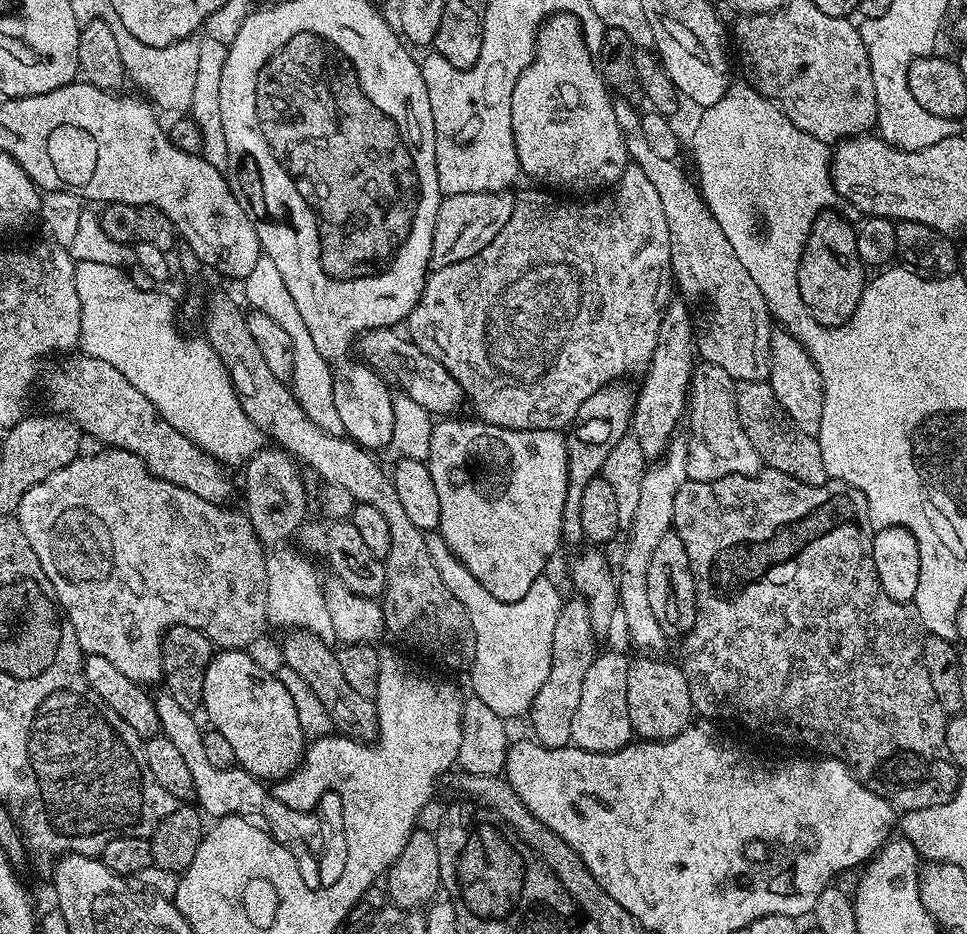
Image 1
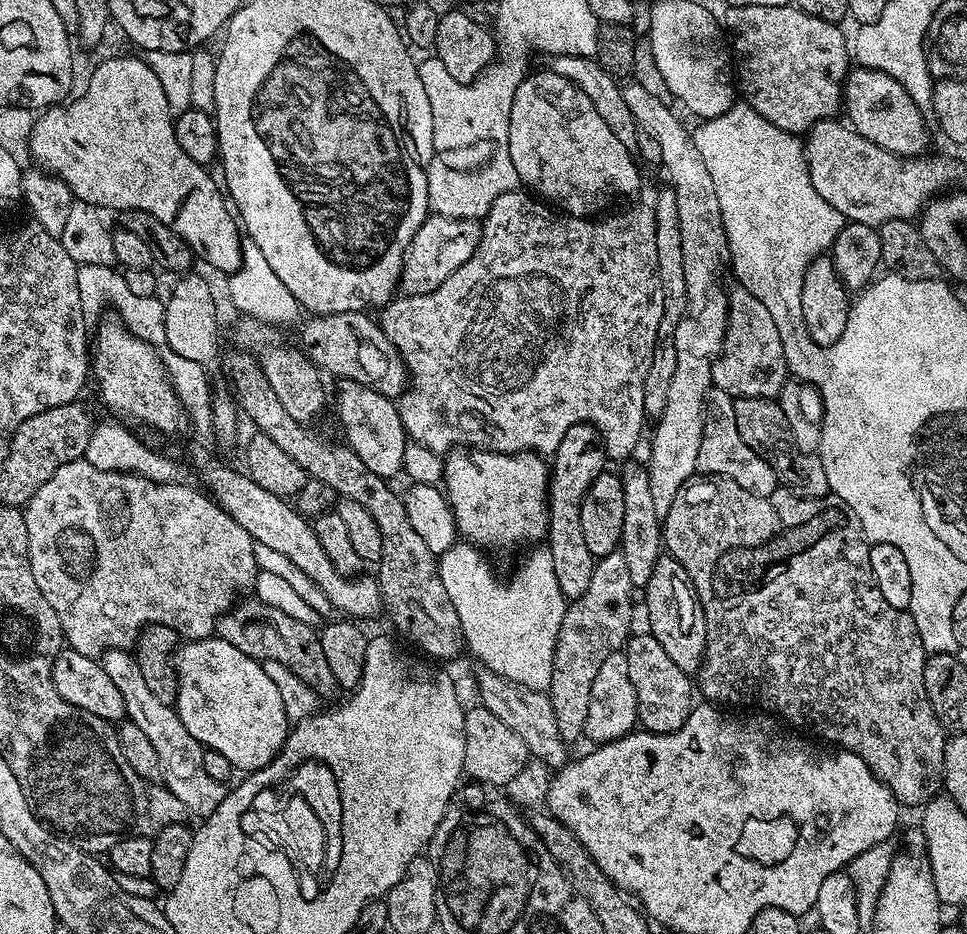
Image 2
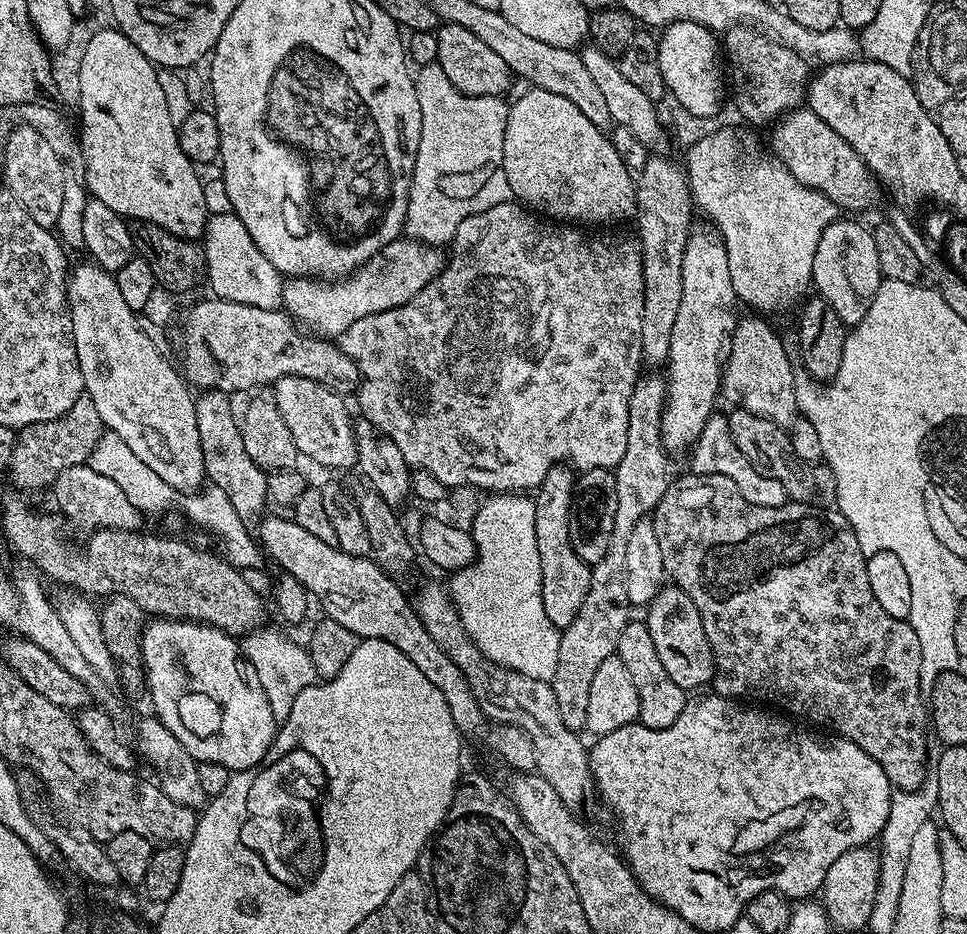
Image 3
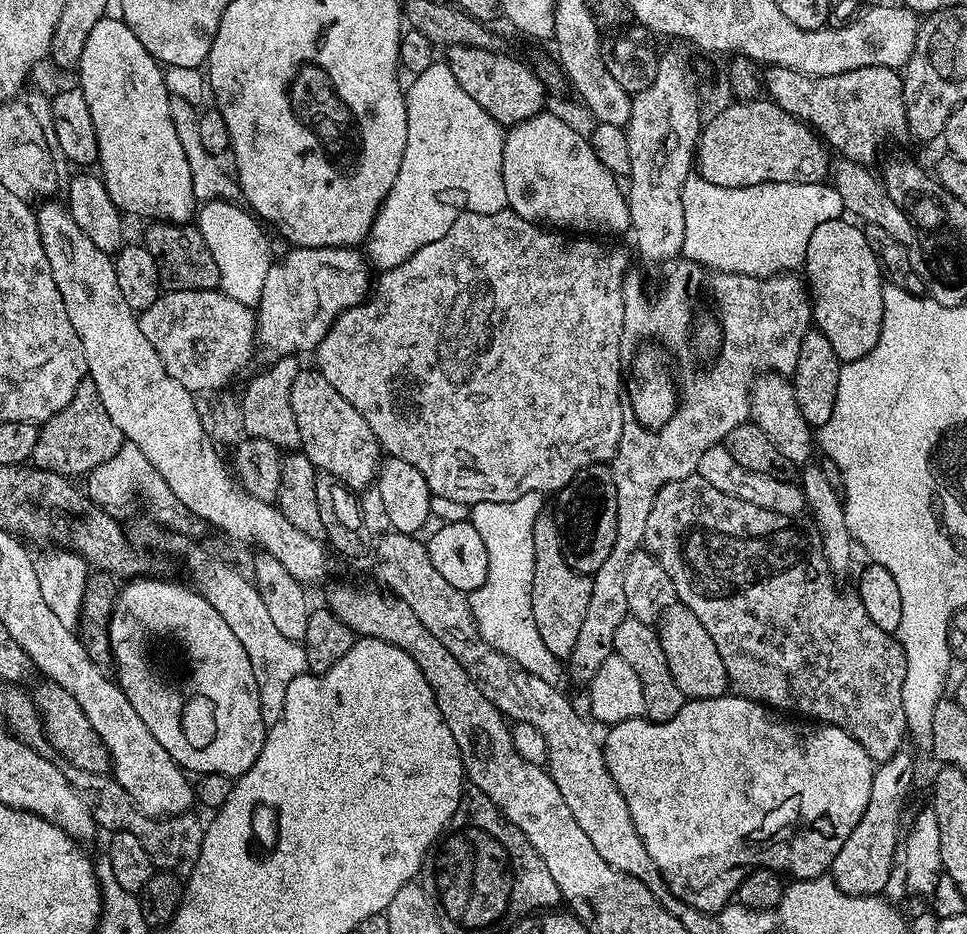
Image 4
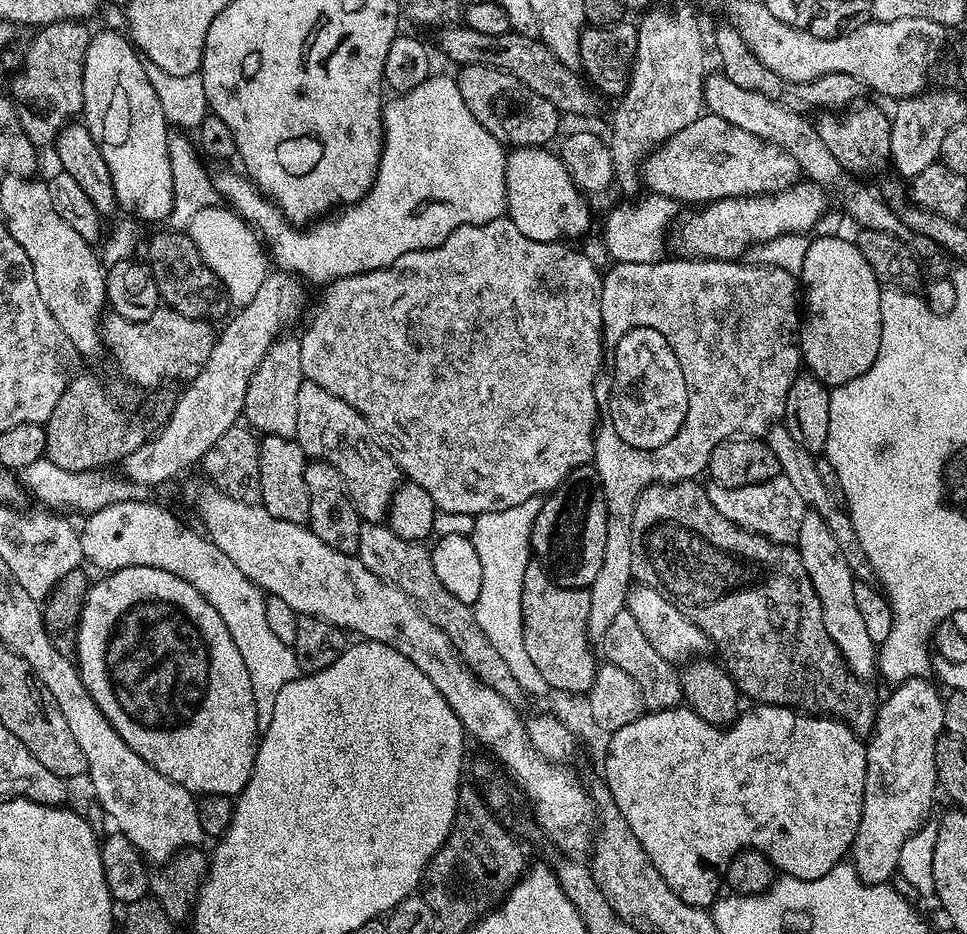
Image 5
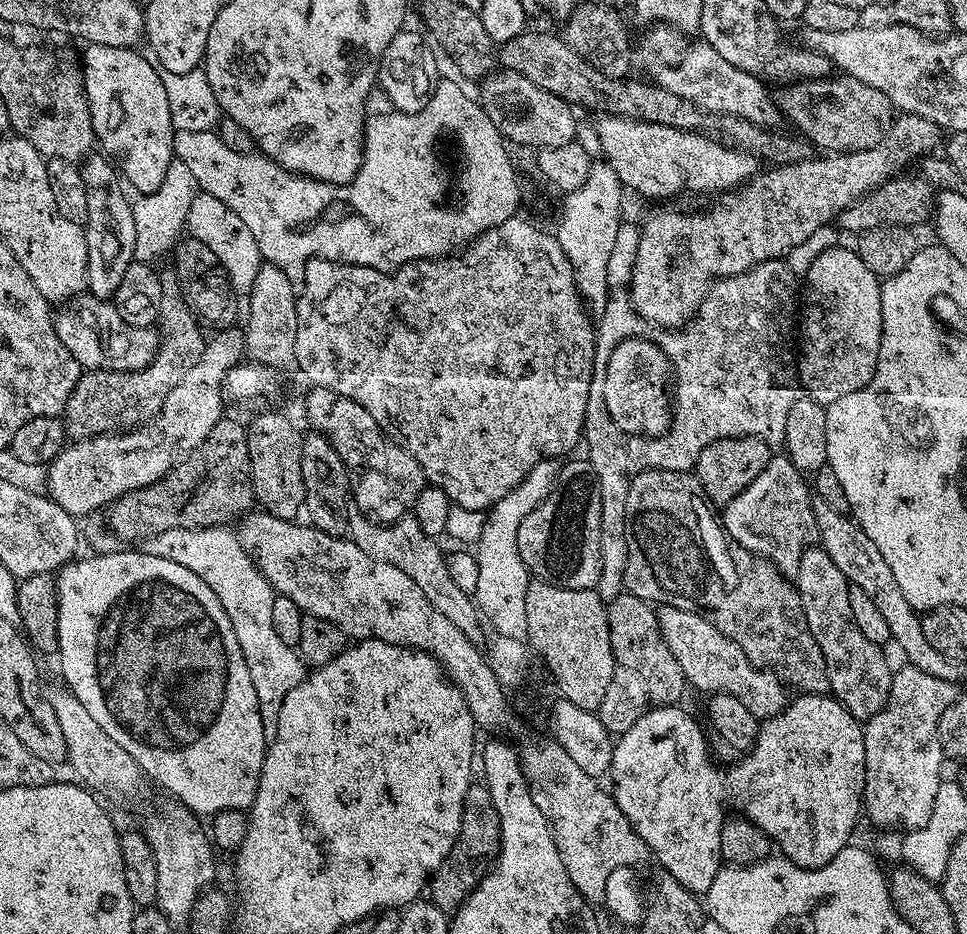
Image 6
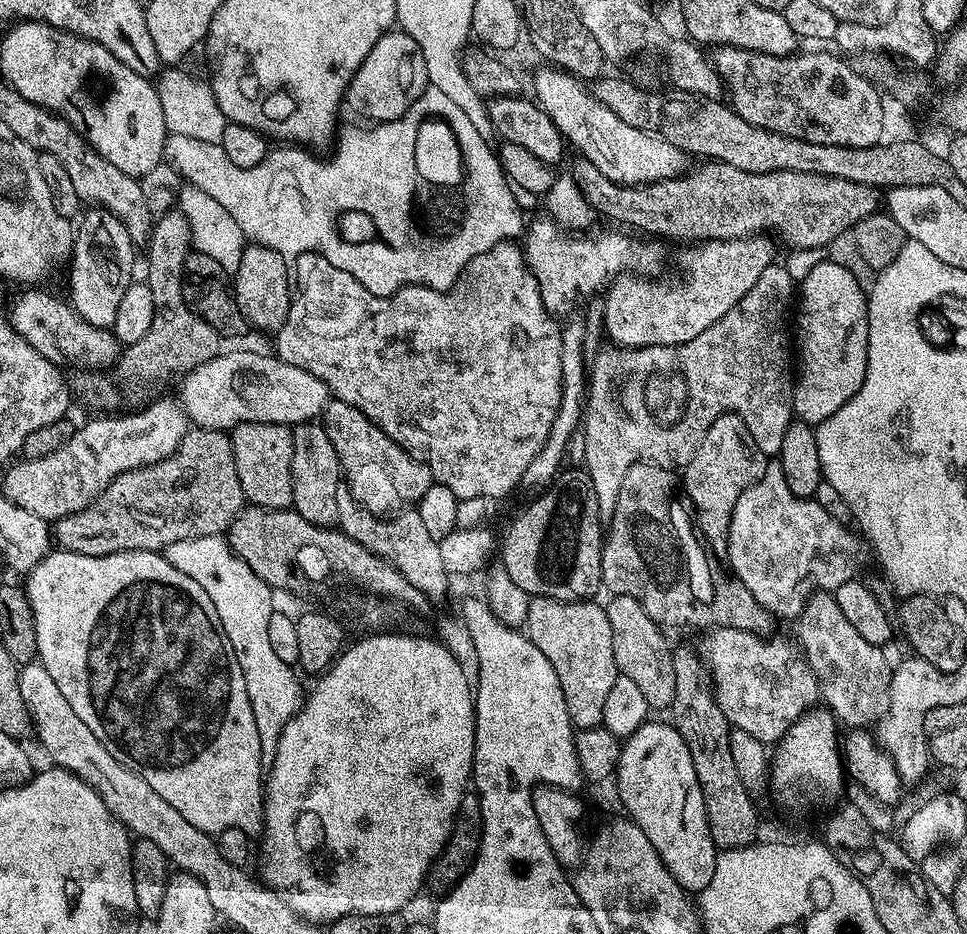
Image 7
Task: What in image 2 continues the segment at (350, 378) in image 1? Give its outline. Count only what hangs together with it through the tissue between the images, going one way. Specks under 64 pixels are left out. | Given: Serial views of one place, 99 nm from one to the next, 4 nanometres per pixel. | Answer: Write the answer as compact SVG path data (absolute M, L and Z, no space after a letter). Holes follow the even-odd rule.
M341 379L336 390L336 412L344 432L343 439L358 458L374 474L391 479L402 469L403 454L408 443L407 432L402 426L399 407L395 401L356 380Z

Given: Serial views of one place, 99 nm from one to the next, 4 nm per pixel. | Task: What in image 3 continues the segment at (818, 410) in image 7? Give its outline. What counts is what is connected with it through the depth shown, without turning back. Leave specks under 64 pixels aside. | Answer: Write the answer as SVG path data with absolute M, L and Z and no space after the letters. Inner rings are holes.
M837 218L832 224L826 226L818 241L818 248L814 253L813 274L811 287L817 288L819 299L832 307L832 312L845 326L855 326L866 318L866 310L870 310L870 302L874 294L878 294L878 286L882 279L878 266L878 246L874 246L874 238L869 229L864 229L856 218Z

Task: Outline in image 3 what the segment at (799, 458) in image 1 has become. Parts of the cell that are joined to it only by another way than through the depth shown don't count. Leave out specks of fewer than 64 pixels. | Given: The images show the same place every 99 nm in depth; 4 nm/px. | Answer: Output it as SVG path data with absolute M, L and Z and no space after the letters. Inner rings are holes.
M733 407L731 411L727 413L727 418L734 446L738 446L742 454L746 454L746 458L760 471L761 476L769 476L774 478L774 482L782 482L789 501L797 504L817 504L820 508L827 508L835 501L836 497L832 494L832 471L826 466L817 467L813 471L809 465L803 464L798 454L794 454L792 437L785 429L772 420L750 414L750 410L745 408ZM812 472L816 472L816 476Z

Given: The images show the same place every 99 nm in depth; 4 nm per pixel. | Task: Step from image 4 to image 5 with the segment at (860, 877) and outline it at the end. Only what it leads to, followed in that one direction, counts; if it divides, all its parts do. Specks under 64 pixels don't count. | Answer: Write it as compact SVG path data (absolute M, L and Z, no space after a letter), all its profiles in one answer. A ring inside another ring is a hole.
M931 679L903 680L891 691L879 705L876 726L866 744L862 818L850 849L850 863L870 884L882 884L897 875L906 838L931 817L932 799L938 793L936 743L945 731L945 697Z

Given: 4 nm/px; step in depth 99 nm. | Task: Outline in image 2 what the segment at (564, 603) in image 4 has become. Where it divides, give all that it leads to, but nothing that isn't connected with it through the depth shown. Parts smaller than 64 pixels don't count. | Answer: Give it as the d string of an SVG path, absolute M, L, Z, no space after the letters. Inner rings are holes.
M575 424L558 442L550 456L548 478L548 534L546 547L554 560L554 575L565 601L571 602L590 586L594 558L582 538L582 498L590 490L590 482L605 471L604 445L598 442L598 433L590 424Z

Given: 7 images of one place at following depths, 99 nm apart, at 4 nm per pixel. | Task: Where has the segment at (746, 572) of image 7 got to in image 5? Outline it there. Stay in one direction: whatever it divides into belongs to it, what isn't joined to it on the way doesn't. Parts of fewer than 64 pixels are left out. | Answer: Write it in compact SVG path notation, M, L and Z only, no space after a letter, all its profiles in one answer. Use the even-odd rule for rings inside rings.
M781 474L773 476L771 480L758 480L735 486L712 482L707 485L707 489L710 502L714 502L714 510L730 518L740 528L760 532L778 544L792 544L797 539L806 505L802 494L794 490L794 482L790 482L790 478Z

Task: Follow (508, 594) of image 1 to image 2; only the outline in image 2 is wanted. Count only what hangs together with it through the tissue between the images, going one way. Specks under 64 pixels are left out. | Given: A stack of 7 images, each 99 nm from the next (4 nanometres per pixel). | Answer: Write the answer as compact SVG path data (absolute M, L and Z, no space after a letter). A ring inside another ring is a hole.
M456 446L452 451L443 457L444 477L442 481L442 491L448 498L448 505L454 514L457 533L467 543L476 545L481 550L488 548L520 548L523 544L536 546L547 537L548 534L548 478L550 475L550 464L543 455L535 452L489 452L486 448L475 448L473 446Z

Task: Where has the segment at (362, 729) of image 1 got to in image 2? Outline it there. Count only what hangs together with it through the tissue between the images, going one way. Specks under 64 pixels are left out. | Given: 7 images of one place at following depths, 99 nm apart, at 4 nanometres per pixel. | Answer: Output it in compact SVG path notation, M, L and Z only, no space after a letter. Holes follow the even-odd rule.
M255 598L241 599L217 620L215 635L219 639L228 640L230 646L238 646L238 650L242 650L242 654L252 656L255 660L282 662L282 666L286 666L286 670L294 670L294 674L298 674L298 678L302 678L302 682L306 682L306 686L310 686L310 690L314 690L317 697L324 698L324 696L332 696L338 692L334 673L330 671L330 666L327 665L326 658L322 655L319 631L311 624L298 622L298 618L290 618L290 614L282 614L282 610L278 610L278 606L270 606Z

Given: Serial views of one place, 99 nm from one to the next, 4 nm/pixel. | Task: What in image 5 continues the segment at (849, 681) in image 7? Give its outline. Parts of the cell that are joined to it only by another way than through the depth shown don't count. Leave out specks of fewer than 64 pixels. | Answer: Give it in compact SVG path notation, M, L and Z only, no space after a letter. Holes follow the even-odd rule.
M813 510L805 511L796 547L822 605L823 625L826 626L827 633L843 654L848 668L860 679L869 679L878 668L878 648L867 633L866 622L855 601L856 577L846 558L841 556L837 539L827 526L824 516Z

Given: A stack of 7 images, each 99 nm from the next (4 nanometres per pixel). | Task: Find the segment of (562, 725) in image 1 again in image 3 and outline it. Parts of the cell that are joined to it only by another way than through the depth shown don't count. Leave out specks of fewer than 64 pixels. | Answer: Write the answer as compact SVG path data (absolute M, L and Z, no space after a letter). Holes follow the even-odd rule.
M665 448L660 452L646 452L646 450L626 450L622 454L622 462L614 469L618 482L618 506L614 509L614 534L610 538L610 550L606 550L606 558L602 562L591 565L592 577L590 578L590 590L586 594L586 602L582 602L582 610L578 610L578 618L570 622L560 633L560 645L558 646L558 670L554 670L554 678L551 680L554 698L558 698L558 714L562 714L562 722L570 730L577 734L586 729L586 710L590 706L590 685L594 682L594 674L606 658L615 656L618 646L618 637L622 630L626 630L630 619L630 605L626 598L626 541L630 539L630 530L638 526L638 522L645 519L656 509L662 494L666 494L669 484L674 479L670 454Z

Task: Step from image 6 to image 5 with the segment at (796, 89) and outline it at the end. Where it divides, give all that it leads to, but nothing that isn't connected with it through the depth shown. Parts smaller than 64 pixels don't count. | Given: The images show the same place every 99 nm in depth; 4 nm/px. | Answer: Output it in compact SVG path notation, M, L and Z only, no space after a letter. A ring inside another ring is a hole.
M857 103L843 110L824 110L815 117L814 123L824 145L846 170L864 172L880 168L890 160L890 136L892 121L889 113L883 112L876 104Z

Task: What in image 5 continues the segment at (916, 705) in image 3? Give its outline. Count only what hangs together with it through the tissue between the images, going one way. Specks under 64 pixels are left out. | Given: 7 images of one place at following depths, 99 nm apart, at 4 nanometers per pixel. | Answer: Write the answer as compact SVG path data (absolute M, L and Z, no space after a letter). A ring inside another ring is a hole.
M695 479L657 482L646 490L642 490L632 519L632 551L635 559L639 563L641 560L657 576L655 579L658 581L659 587L683 608L684 615L694 621L707 634L715 648L717 646L724 654L723 661L733 678L736 679L736 687L747 699L749 696L756 704L776 704L779 708L795 708L805 714L819 714L833 720L842 720L857 736L871 737L872 730L876 726L878 696L876 700L876 692L871 688L871 683L867 679L860 679L848 668L843 654L831 640L830 634L827 633L826 626L823 625L822 605L820 605L818 594L811 584L810 576L803 566L798 548L792 544L778 544L760 532L751 532L750 529L740 528L730 518L726 518L718 510L714 510L714 502L710 502L707 487L703 483L701 485L696 483L700 482Z

